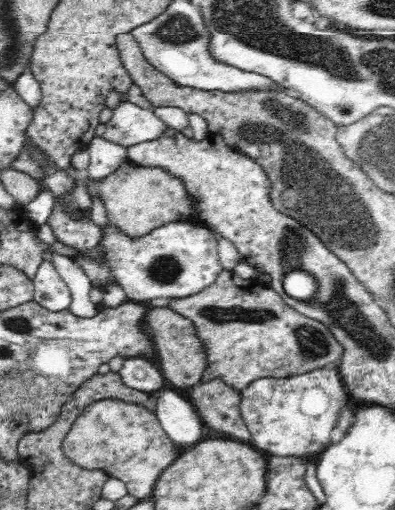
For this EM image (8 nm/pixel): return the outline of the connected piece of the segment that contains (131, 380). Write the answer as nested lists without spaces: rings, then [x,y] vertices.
[[[142,357],[126,359],[124,367],[118,373],[130,389],[150,393],[150,391],[160,391],[164,385],[164,373],[160,371],[160,367]]]

